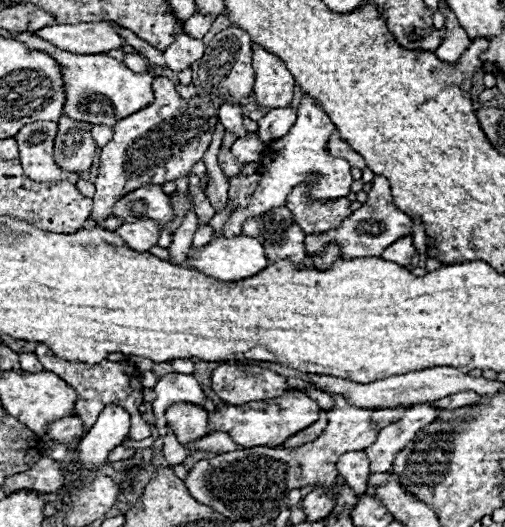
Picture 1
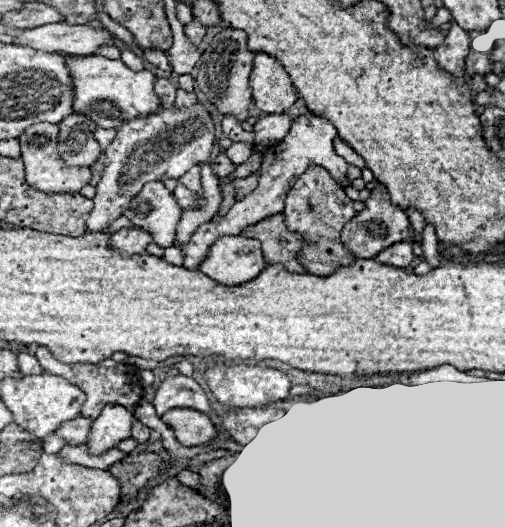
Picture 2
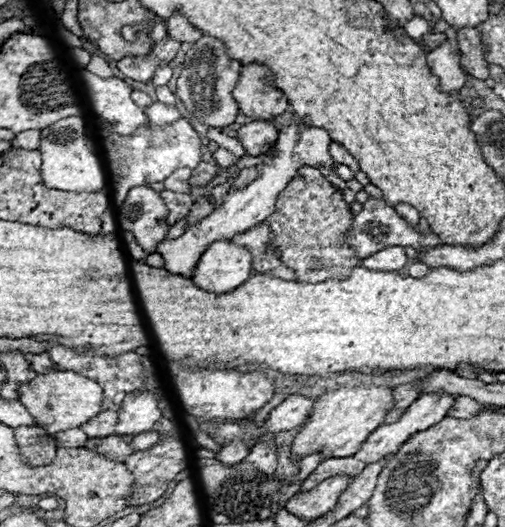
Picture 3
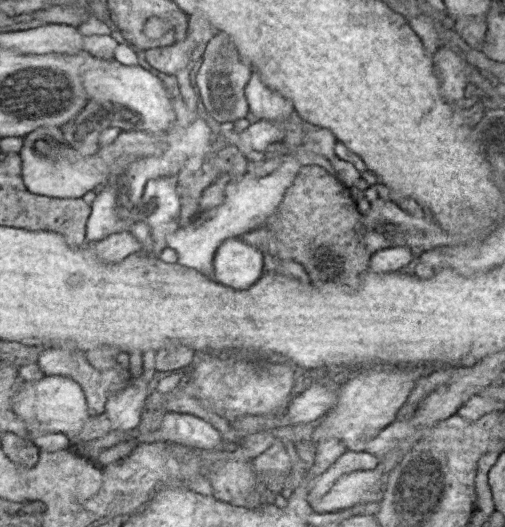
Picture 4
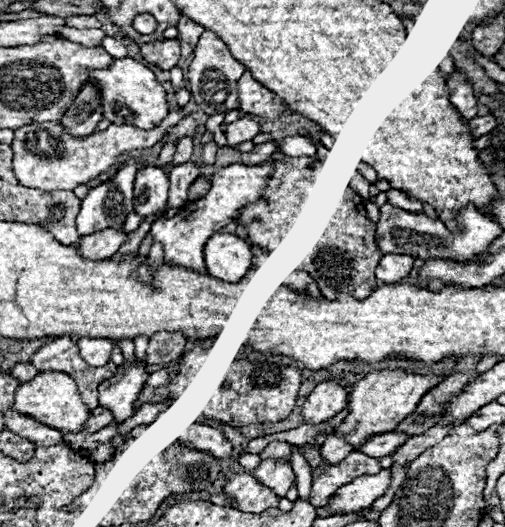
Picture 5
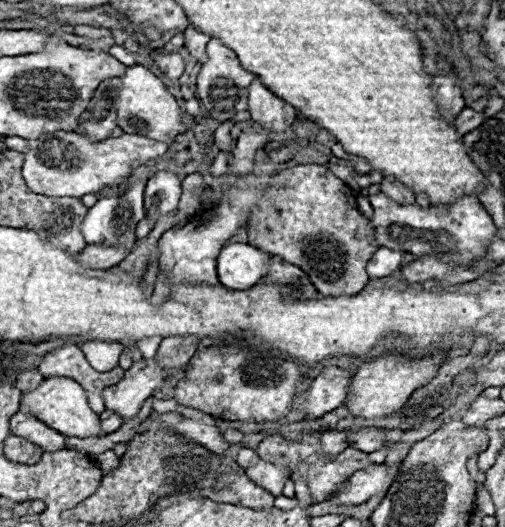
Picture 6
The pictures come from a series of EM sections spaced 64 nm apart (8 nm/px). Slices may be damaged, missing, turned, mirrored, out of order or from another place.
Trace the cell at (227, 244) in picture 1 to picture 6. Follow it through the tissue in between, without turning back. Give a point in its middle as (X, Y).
(240, 266)

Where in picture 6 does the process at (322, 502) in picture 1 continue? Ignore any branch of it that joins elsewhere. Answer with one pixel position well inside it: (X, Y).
(374, 482)

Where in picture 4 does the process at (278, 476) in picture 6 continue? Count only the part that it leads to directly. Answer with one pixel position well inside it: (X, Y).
(275, 461)

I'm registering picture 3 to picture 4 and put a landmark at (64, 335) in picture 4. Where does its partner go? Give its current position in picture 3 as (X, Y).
(77, 331)

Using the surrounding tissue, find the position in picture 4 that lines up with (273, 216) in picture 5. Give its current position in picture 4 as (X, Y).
(285, 225)

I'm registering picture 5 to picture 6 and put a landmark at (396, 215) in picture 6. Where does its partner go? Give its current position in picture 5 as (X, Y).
(403, 220)

